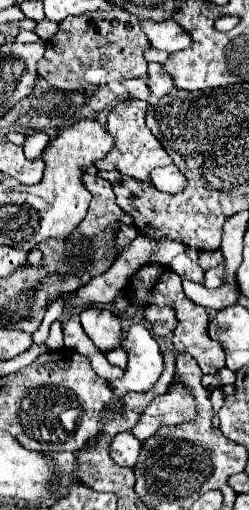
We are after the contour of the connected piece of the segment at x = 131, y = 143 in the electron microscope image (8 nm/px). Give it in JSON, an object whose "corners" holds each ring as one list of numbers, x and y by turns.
{"corners":[[127,100,127,102,119,102,107,120,107,132,113,138,113,148,111,152,99,160,95,166,99,170,117,170,125,176,131,176,142,181,151,183,149,174,155,168,167,166,173,162,171,156,165,152,165,148,155,140,155,136,151,134,151,130,145,124,145,114,147,114,149,104,143,100]]}

